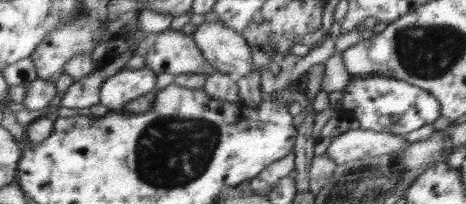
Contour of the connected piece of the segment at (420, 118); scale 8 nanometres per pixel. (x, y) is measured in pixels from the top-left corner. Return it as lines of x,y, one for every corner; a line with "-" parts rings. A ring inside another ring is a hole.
351,76
343,91
343,106
361,129
405,135
432,125
441,116
441,107
432,93
406,81
383,76

